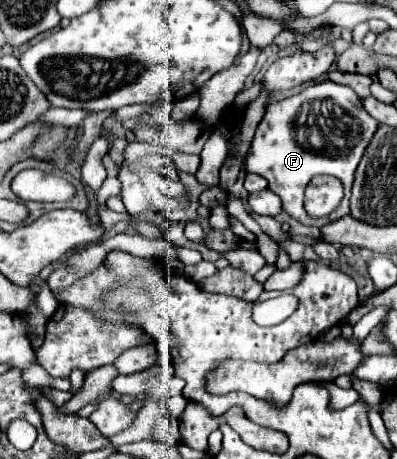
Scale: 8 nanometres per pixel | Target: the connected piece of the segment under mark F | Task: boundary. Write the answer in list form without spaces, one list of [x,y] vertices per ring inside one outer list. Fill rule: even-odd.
[[[322,81],[302,89],[298,95],[268,103],[266,115],[256,127],[250,151],[244,161],[246,173],[256,173],[268,181],[270,191],[282,199],[282,211],[304,225],[322,227],[350,213],[348,199],[354,171],[362,159],[362,151],[370,143],[378,121],[362,107],[362,99],[346,85]],[[314,175],[334,175],[344,185],[344,199],[326,217],[310,217],[304,209],[304,191]]]

